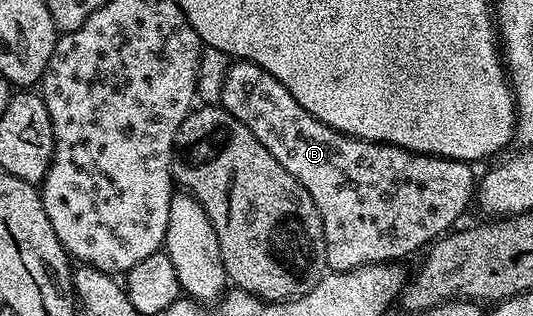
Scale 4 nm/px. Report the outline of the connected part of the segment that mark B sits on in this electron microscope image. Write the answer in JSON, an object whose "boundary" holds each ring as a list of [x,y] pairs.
{"boundary":[[[235,60],[224,79],[221,108],[227,109],[280,163],[280,167],[293,175],[302,187],[312,195],[316,211],[324,227],[326,240],[326,264],[333,272],[352,271],[352,267],[364,267],[381,261],[401,262],[409,253],[425,250],[435,239],[453,230],[459,224],[458,216],[472,205],[476,193],[476,173],[464,161],[443,157],[429,157],[426,153],[413,153],[395,145],[381,145],[375,141],[362,141],[346,133],[328,127],[313,117],[264,67],[254,61]]]}

